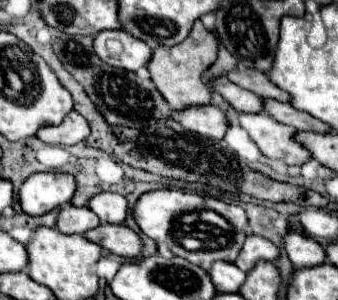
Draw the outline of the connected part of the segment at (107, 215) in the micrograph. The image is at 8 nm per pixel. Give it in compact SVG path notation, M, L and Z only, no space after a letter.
M97 193L89 199L87 207L101 219L101 223L123 223L127 215L127 201L119 193Z

